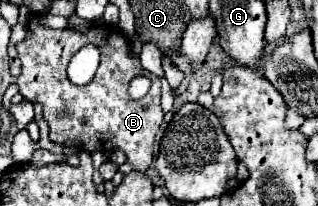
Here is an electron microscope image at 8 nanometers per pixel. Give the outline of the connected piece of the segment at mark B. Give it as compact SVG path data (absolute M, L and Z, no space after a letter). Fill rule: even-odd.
M30 16L26 38L16 44L16 52L22 62L22 72L18 76L20 94L28 102L40 102L44 106L44 120L48 122L52 142L102 154L120 148L134 170L146 172L150 168L154 136L164 118L160 106L160 78L142 68L140 58L132 54L128 38L118 26L116 30L112 26L90 26L88 32L82 34L72 28L46 28L38 16ZM86 44L94 44L100 50L100 66L92 82L74 86L66 76L66 66ZM134 76L146 76L152 82L150 92L140 100L132 100L128 94ZM68 110L72 110L72 114L68 114Z

